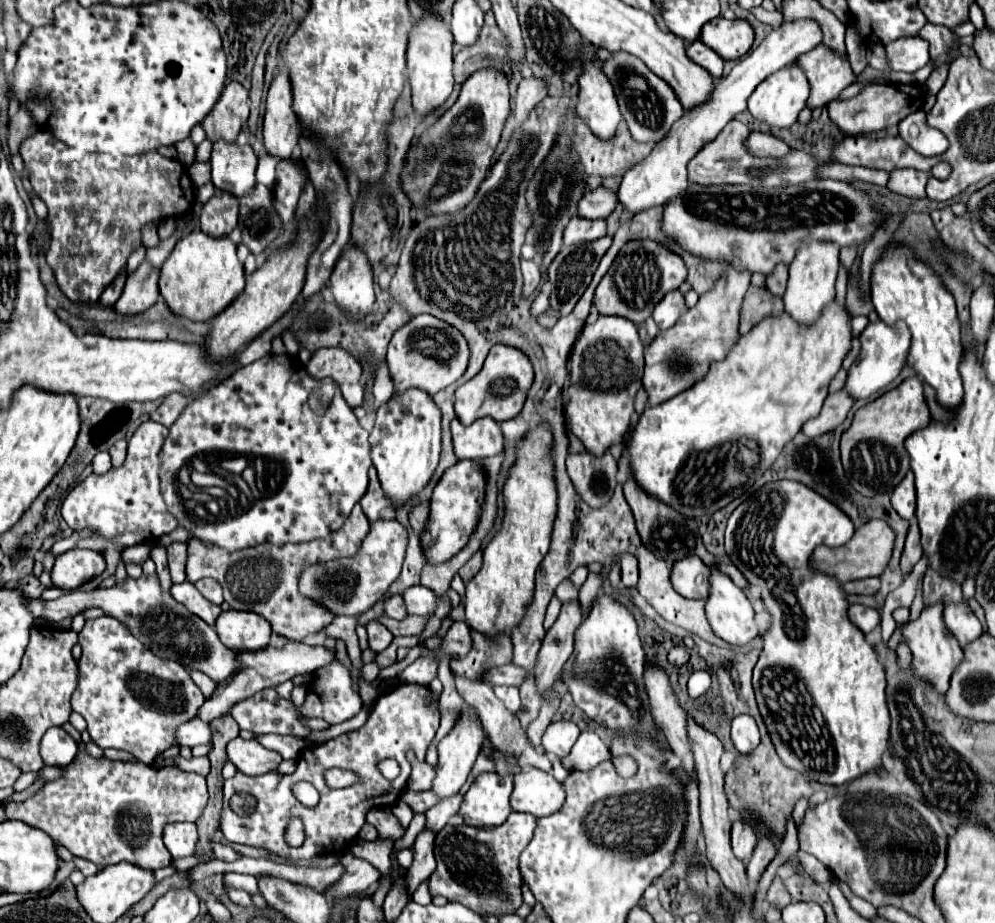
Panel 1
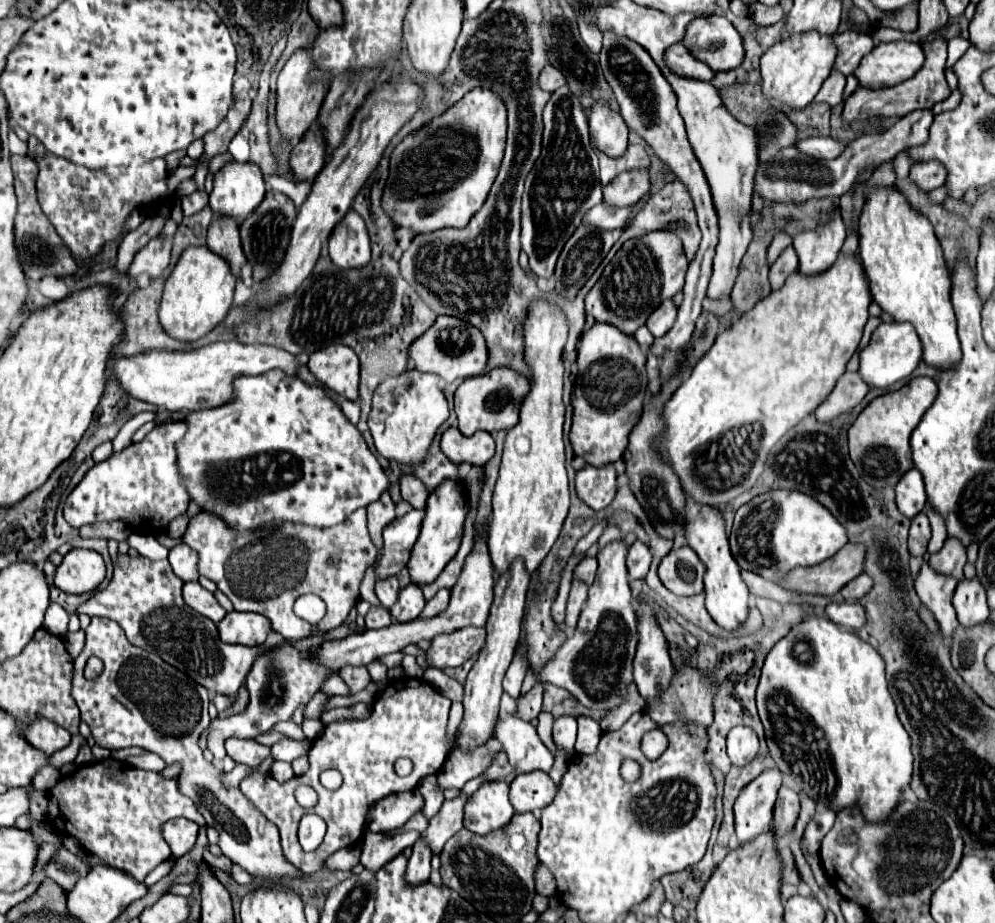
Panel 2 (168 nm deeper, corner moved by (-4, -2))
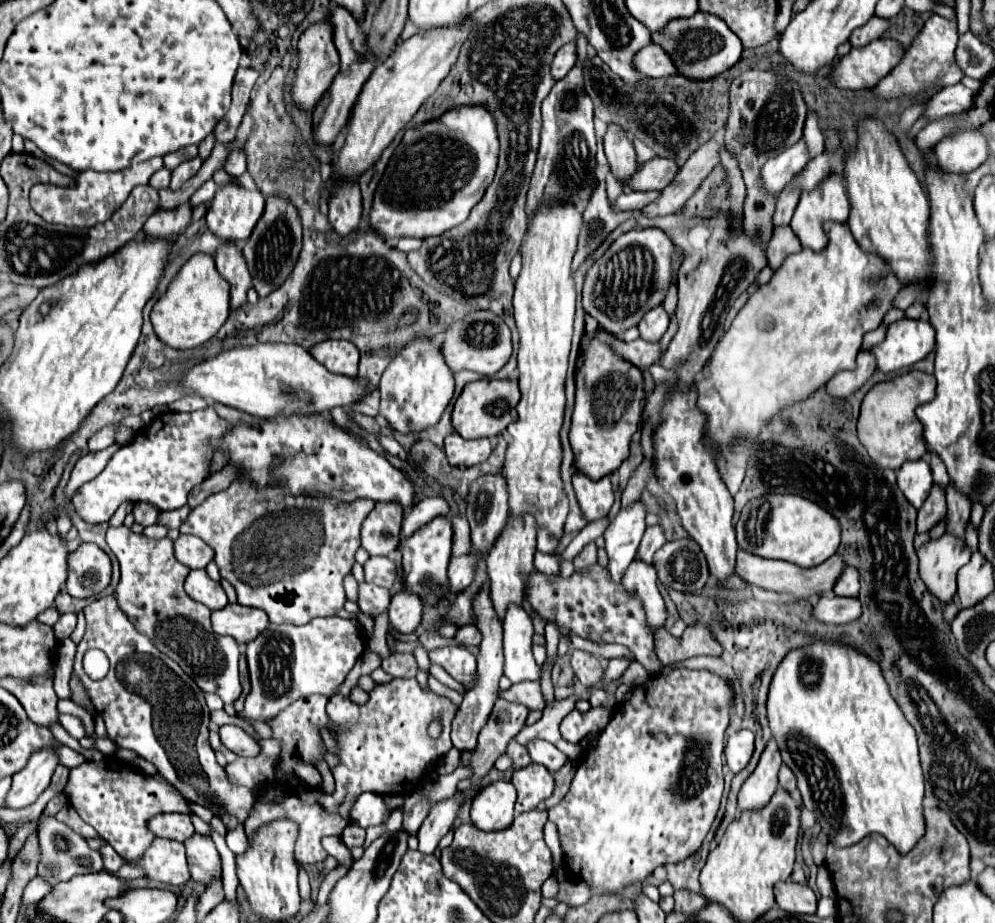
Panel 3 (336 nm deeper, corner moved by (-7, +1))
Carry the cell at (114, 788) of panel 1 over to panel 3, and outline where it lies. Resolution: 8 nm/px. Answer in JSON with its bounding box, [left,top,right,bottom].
[64,757,192,863]

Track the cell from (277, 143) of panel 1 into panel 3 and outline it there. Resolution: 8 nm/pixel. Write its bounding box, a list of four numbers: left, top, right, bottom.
[290,19,340,113]

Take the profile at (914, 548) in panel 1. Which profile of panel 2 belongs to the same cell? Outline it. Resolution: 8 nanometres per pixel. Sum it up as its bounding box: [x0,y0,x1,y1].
[909,512,931,556]

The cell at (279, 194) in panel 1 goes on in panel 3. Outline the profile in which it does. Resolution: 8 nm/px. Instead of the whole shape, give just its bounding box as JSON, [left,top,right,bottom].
[312,5,374,147]

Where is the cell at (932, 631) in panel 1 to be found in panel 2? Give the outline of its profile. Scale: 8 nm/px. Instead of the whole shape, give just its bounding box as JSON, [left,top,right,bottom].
[915,564,959,640]

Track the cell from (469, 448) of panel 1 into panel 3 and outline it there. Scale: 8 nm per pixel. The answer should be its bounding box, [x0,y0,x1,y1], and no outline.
[444,433,492,467]

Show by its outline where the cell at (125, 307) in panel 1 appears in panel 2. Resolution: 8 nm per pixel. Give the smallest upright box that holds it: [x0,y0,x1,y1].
[129,236,171,278]

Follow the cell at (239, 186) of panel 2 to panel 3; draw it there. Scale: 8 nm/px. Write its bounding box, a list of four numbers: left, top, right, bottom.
[206,181,264,243]

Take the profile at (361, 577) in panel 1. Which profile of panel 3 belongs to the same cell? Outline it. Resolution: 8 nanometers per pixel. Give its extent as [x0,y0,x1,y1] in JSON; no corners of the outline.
[402,497,448,537]

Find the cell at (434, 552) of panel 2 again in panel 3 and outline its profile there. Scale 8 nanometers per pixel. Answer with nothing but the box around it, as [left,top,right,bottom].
[400,515,452,603]

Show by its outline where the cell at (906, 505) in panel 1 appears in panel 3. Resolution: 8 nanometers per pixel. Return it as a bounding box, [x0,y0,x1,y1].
[898,459,932,509]

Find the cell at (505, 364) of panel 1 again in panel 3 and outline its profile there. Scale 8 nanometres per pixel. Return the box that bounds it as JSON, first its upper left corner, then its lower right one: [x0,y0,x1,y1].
[452,379,520,439]

